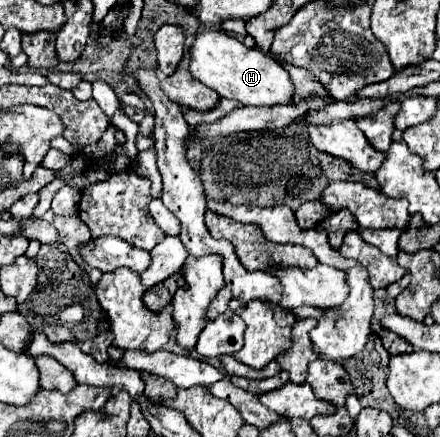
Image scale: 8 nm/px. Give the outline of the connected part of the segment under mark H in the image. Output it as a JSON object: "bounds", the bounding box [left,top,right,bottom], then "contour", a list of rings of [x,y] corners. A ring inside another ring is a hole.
{"bounds":[190,31,294,107],"contour":[[[204,31],[196,37],[194,45],[190,47],[190,53],[192,53],[190,73],[204,85],[212,87],[224,99],[234,99],[240,105],[254,107],[292,103],[294,85],[288,77],[288,71],[282,67],[280,61],[262,53],[260,49],[254,47],[250,49],[244,43],[220,31]]]}

